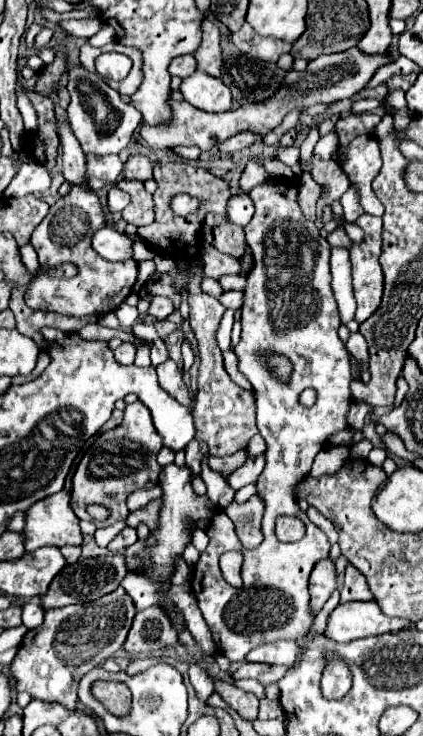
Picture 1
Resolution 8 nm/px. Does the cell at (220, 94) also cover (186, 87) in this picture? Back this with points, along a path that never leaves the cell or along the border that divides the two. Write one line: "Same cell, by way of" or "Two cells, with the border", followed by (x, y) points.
Same cell, by way of (203, 95)

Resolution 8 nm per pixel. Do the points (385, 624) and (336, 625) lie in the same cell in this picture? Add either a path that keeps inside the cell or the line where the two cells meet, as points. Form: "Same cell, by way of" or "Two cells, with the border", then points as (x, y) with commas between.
Same cell, by way of (374, 616)

